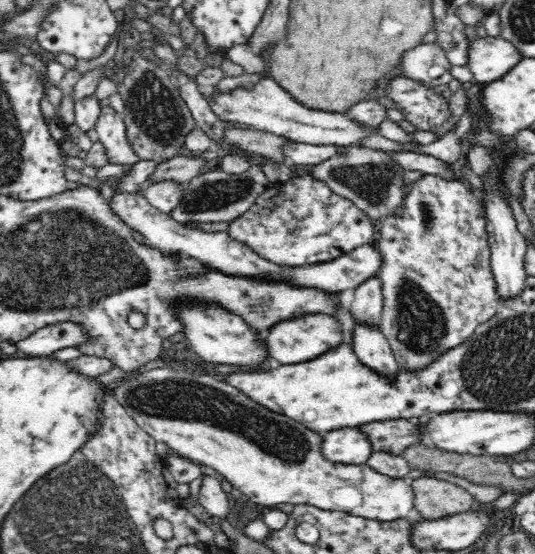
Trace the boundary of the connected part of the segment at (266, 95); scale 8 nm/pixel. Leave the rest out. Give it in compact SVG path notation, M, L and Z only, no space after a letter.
M269 76L261 77L253 89L237 87L228 94L215 96L209 105L211 111L223 122L247 123L247 125L253 125L257 130L285 136L296 143L351 146L355 145L358 139L376 133L376 129L368 129L364 125L359 125L342 113L311 109L299 103L291 93L285 91Z

